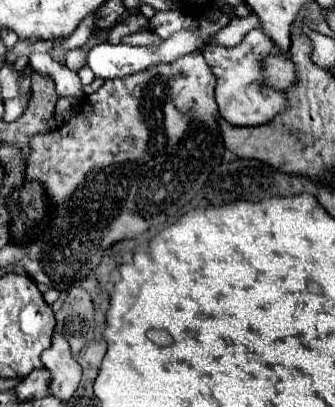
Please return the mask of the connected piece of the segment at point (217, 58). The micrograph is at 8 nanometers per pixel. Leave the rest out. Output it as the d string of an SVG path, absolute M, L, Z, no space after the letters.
M261 29L249 31L243 37L243 41L233 49L225 49L225 47L217 47L217 45L205 47L203 55L217 77L215 97L217 97L219 113L231 125L235 125L235 127L263 125L263 123L269 123L277 113L281 113L287 107L287 99L281 91L275 91L275 89L269 89L267 85L263 85L259 61L265 55L269 55L271 51L273 51L273 43L269 41L267 35L261 33Z

